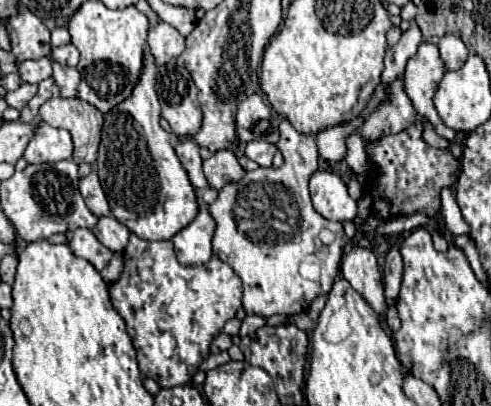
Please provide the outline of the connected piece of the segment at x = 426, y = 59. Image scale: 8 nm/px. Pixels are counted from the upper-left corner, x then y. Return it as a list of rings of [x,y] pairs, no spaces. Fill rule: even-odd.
[[[422,41],[418,47],[418,53],[406,65],[404,89],[406,89],[406,95],[410,97],[416,113],[422,115],[424,119],[428,119],[438,135],[452,141],[454,131],[442,123],[442,119],[438,117],[436,107],[432,103],[444,71],[446,69],[438,55],[438,47]]]

